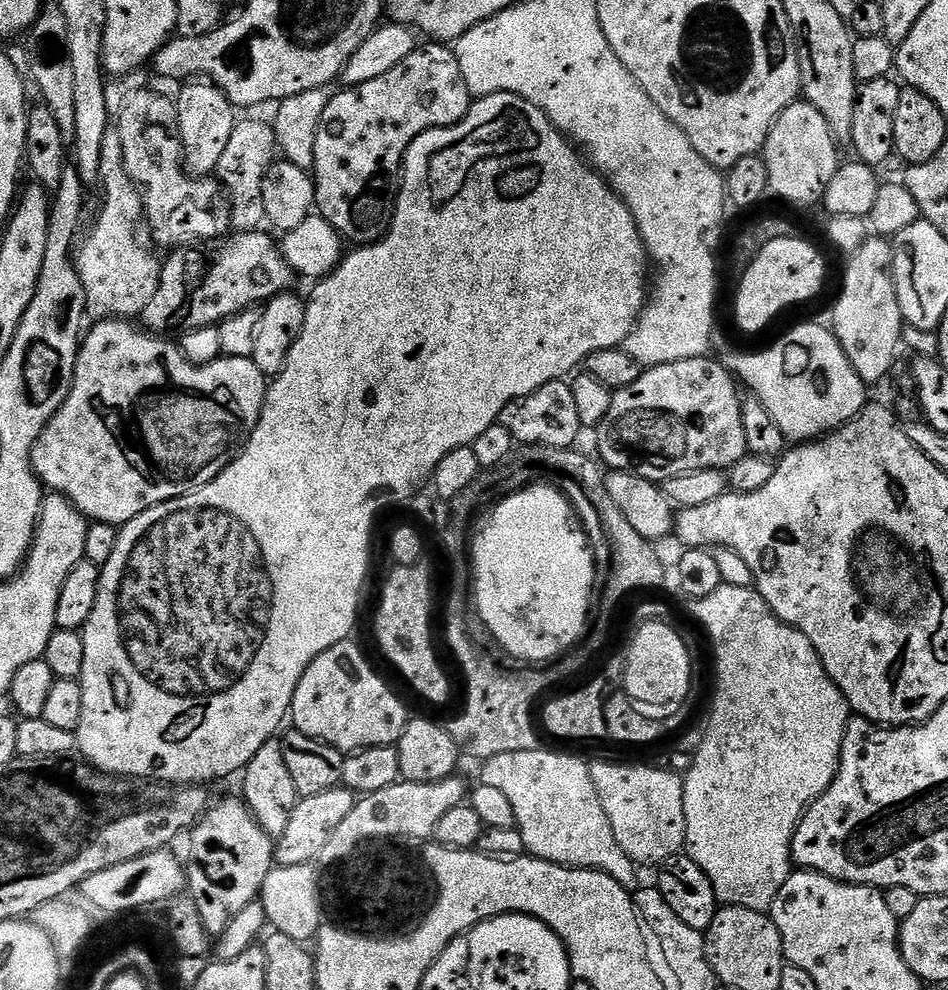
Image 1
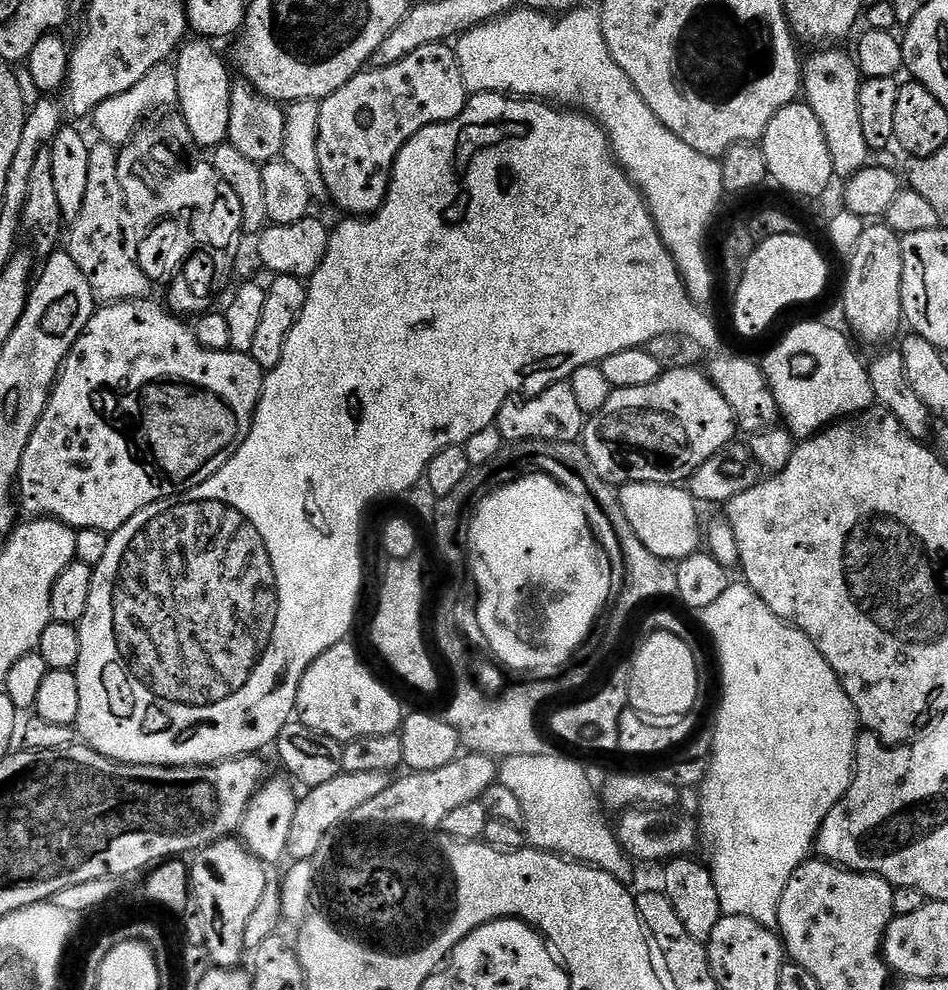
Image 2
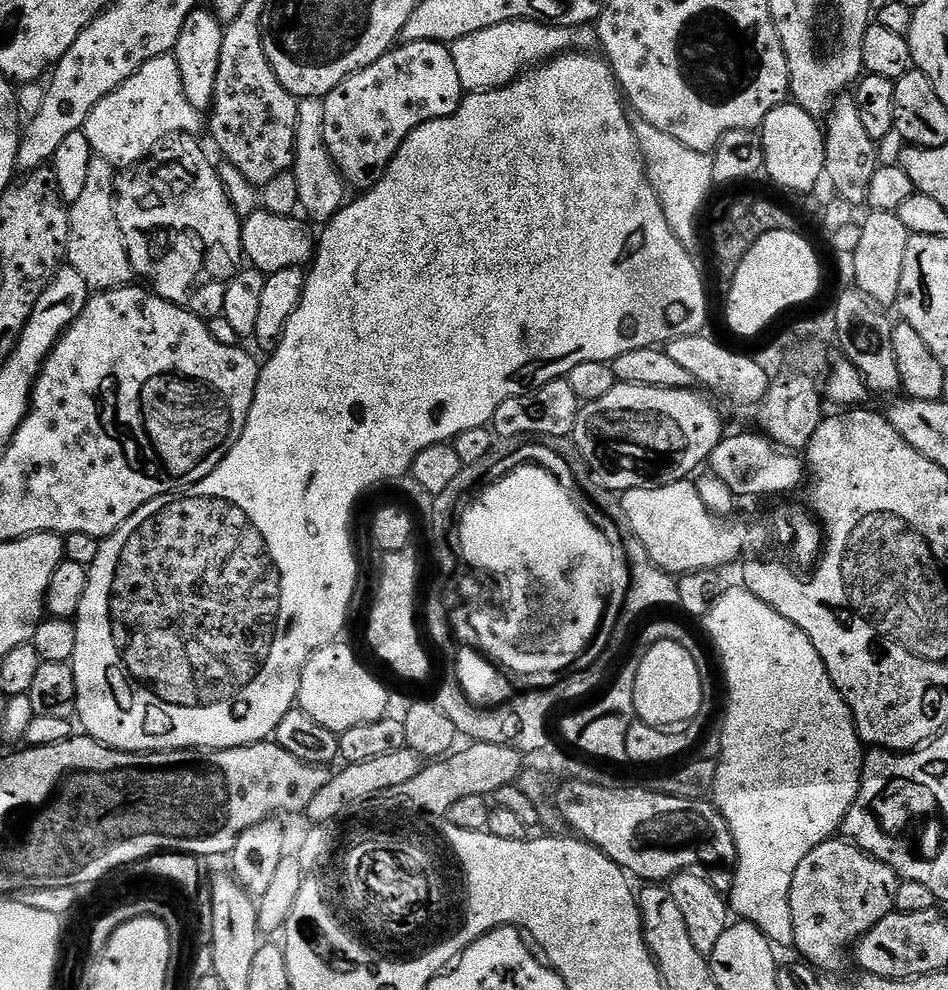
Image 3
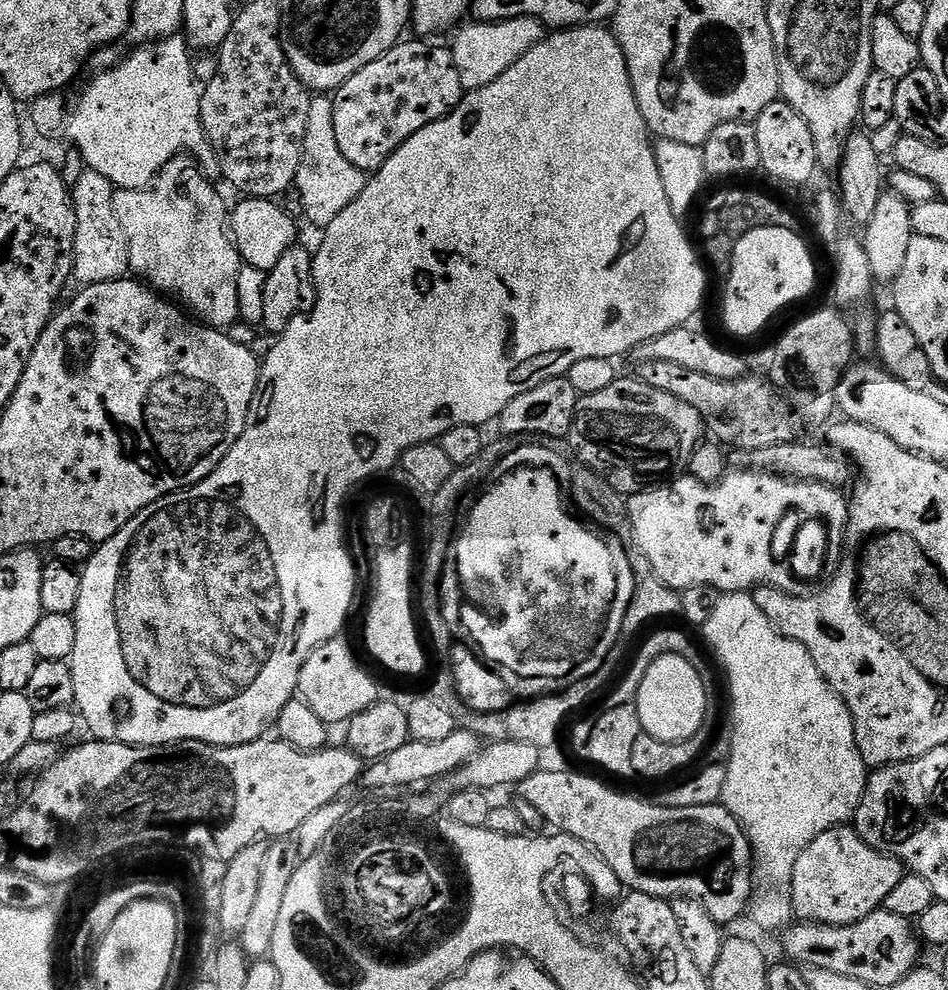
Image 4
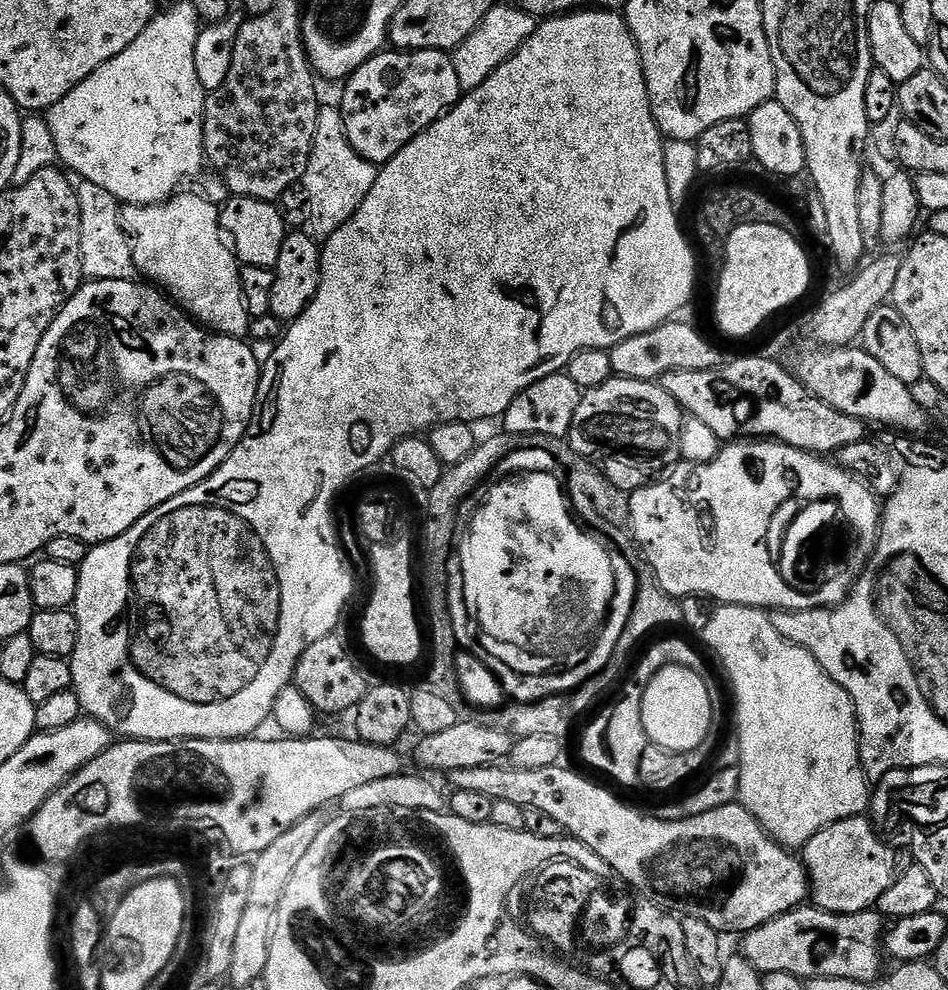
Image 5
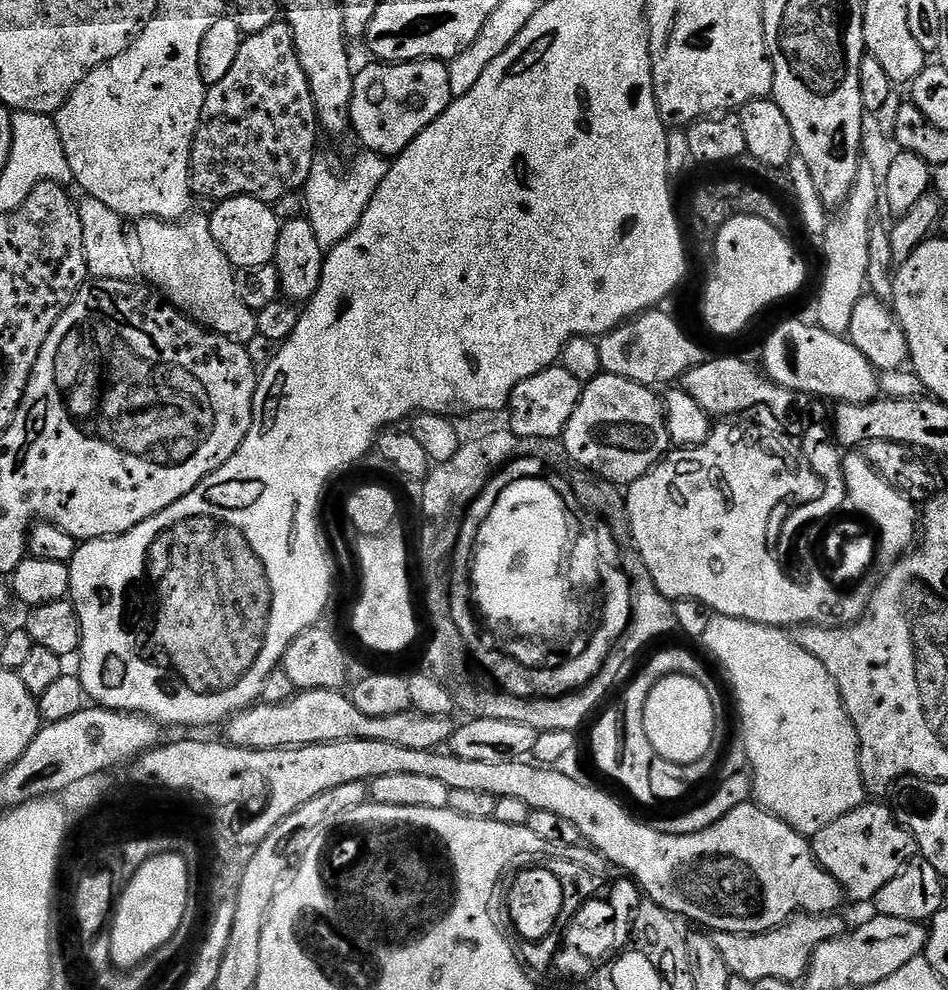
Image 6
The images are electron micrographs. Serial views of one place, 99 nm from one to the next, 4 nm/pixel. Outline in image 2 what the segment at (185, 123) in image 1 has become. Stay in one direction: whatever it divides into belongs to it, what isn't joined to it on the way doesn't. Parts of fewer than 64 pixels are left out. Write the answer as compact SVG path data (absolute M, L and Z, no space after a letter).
M192 38L174 56L174 67L178 78L178 94L176 95L178 112L184 117L186 126L196 143L196 148L200 150L202 148L209 148L209 150L219 148L227 141L230 130L230 94L234 77L228 73L228 68L224 65L223 58L216 53L215 46L217 46L215 43L209 42L207 39Z

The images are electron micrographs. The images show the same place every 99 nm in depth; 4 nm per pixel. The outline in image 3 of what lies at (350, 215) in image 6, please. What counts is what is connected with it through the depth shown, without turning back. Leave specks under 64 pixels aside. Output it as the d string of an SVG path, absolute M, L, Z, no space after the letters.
M305 96L298 106L298 134L296 135L296 163L294 173L298 184L299 211L309 221L317 220L320 226L333 220L346 203L346 185L336 163L326 150L326 110L324 102L318 96Z

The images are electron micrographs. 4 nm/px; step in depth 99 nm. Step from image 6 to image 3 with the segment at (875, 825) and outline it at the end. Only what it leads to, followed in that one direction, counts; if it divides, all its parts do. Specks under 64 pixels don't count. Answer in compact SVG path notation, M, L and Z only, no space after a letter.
M833 838L822 842L822 846L814 846L814 850L798 862L798 870L794 870L794 882L790 886L790 918L794 922L794 948L800 951L799 959L821 973L839 973L836 971L843 966L847 956L849 959L850 949L856 941L895 909L896 891L901 882L894 869L867 856L861 848L843 838Z

